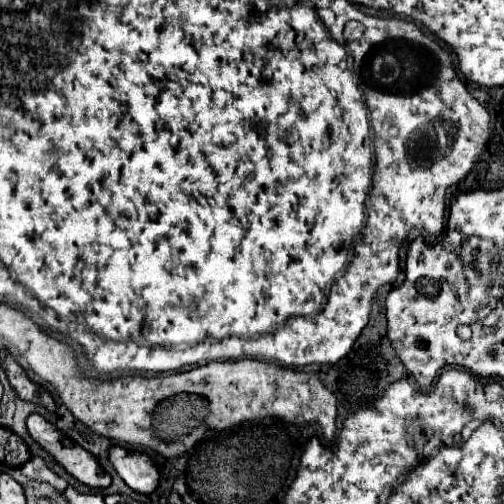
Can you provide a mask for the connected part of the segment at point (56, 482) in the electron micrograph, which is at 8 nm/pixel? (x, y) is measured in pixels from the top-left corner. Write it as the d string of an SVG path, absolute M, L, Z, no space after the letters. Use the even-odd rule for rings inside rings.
M32 458L32 460L28 460L20 470L22 470L22 474L24 474L26 478L36 480L36 482L46 482L46 484L54 486L54 488L60 492L60 480L62 480L62 478L56 476L56 474L44 464L42 458Z

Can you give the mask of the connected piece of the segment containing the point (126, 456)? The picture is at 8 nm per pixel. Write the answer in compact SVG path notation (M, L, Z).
M112 446L108 460L118 476L138 494L150 494L158 486L158 470L154 462L142 452L128 452L122 446Z

